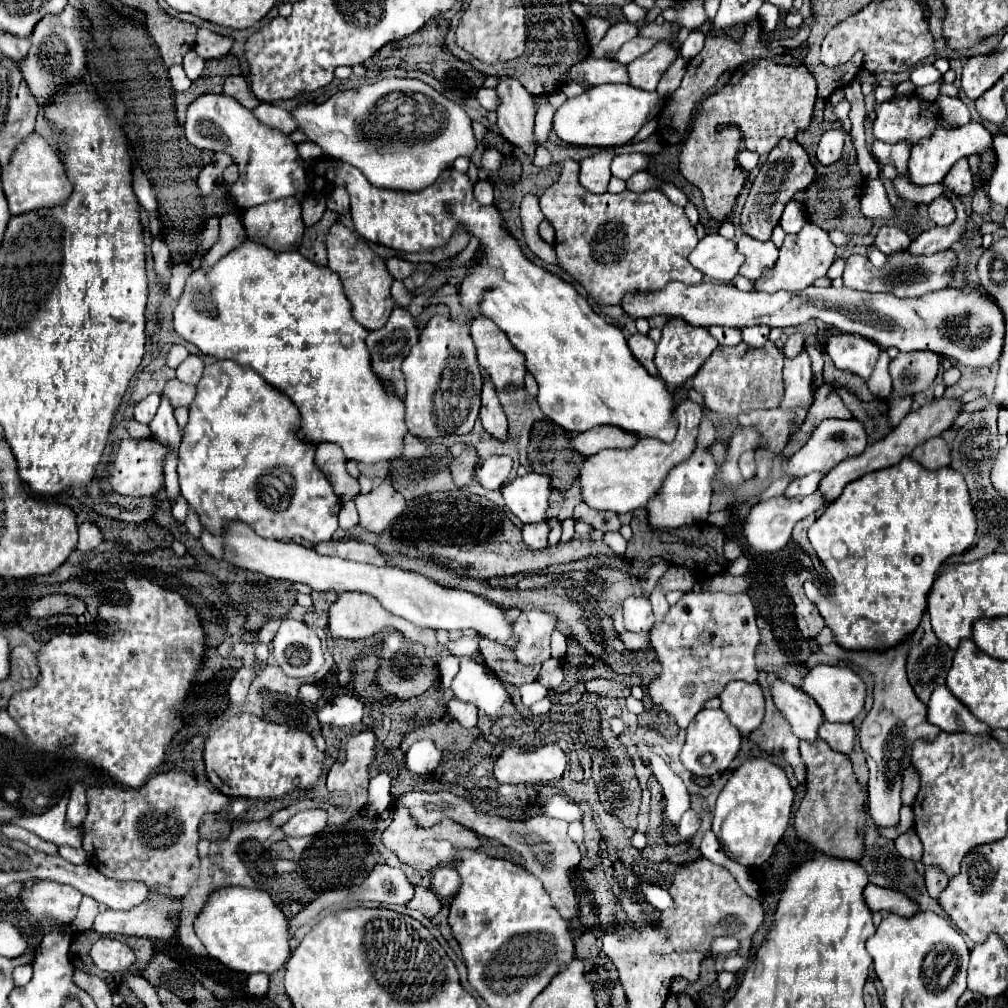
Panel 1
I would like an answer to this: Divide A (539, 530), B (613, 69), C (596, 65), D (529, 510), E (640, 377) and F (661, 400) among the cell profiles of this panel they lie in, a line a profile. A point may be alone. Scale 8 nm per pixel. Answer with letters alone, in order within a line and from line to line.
A
B C
D
E F

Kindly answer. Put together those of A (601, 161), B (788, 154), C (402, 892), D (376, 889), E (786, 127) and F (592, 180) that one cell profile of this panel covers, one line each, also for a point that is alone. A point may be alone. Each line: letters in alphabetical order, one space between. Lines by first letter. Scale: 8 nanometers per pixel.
A F
B
C D
E

